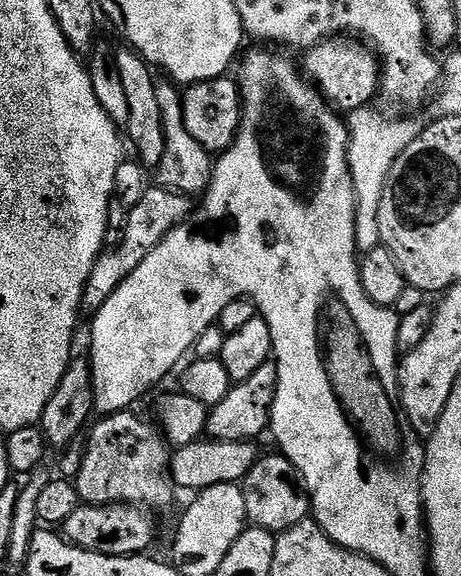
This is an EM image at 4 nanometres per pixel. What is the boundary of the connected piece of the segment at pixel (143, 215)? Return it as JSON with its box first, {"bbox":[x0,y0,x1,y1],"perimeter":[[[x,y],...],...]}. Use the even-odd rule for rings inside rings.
{"bbox":[81,184,190,315],"perimeter":[[[158,184],[151,186],[150,190],[145,190],[138,196],[137,203],[129,206],[127,224],[119,245],[106,249],[95,260],[95,266],[87,276],[81,300],[81,309],[86,315],[97,314],[99,308],[111,300],[115,288],[119,288],[119,284],[123,284],[123,280],[127,280],[127,276],[131,276],[131,272],[135,272],[135,268],[147,260],[149,253],[165,239],[167,232],[174,230],[184,219],[181,217],[190,213],[190,199],[186,195],[167,190]]]}

